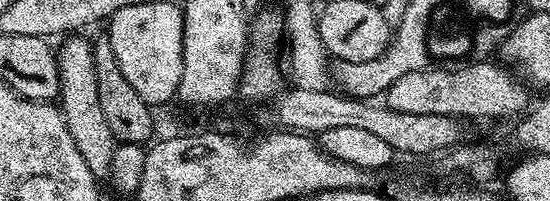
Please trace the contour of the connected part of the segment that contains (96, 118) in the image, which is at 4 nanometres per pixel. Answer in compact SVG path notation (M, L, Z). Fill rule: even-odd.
M75 33L58 44L57 58L59 61L59 94L57 106L65 117L65 125L69 125L69 133L77 144L81 157L85 157L85 165L103 181L110 176L113 165L113 149L116 137L113 129L109 129L109 121L105 121L105 112L101 109L101 93L97 93L97 69L95 58L91 52L93 46L89 38L82 39L82 34Z

